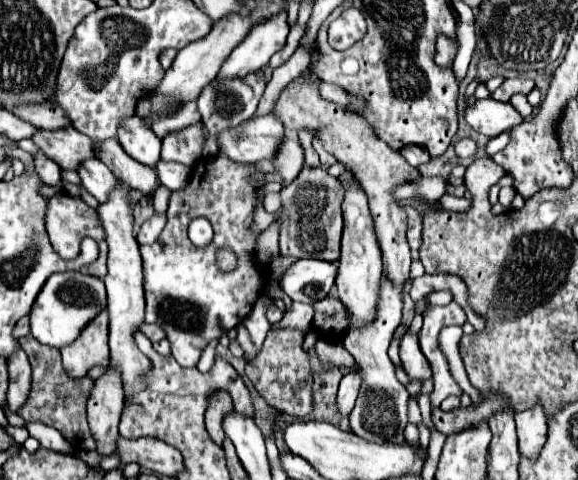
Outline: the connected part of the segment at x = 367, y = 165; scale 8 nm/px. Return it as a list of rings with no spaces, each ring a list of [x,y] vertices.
[[[311,71],[301,73],[295,77],[283,91],[279,101],[275,103],[273,115],[285,125],[287,131],[301,131],[301,129],[311,129],[315,137],[323,143],[323,147],[335,155],[339,163],[343,163],[355,179],[361,183],[369,197],[369,209],[375,219],[375,229],[377,229],[377,239],[383,251],[385,259],[385,269],[391,281],[405,283],[409,279],[409,265],[411,265],[411,255],[409,255],[409,245],[405,237],[405,211],[399,205],[399,201],[393,197],[395,187],[415,181],[419,177],[419,171],[411,167],[399,151],[391,149],[381,141],[373,127],[365,121],[365,117],[357,117],[357,113],[343,111],[343,107],[323,99],[319,95],[319,77]]]

